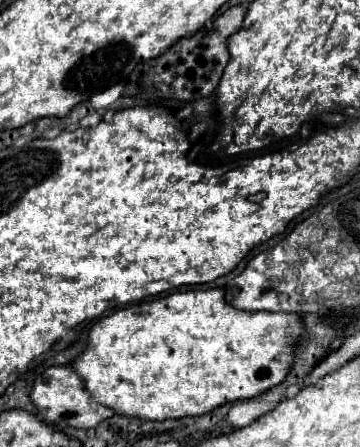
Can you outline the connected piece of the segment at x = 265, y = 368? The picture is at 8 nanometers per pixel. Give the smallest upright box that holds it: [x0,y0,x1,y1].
[71,289,303,421]

